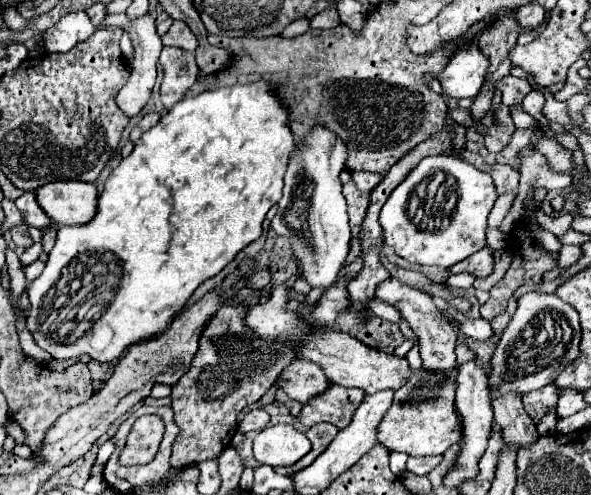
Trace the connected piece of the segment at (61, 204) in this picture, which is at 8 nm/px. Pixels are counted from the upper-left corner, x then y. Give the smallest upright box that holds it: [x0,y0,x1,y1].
[36,182,98,226]

